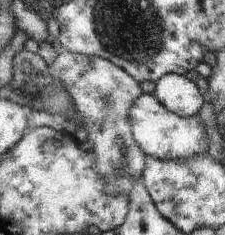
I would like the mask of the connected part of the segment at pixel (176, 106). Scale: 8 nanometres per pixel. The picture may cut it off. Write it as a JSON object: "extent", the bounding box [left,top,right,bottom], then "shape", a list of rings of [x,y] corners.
{"extent":[153,73,204,118],"shape":[[[168,73],[155,83],[153,95],[158,102],[182,118],[196,116],[204,104],[204,98],[198,92],[196,84],[190,82],[184,75],[176,76],[176,73]]]}

